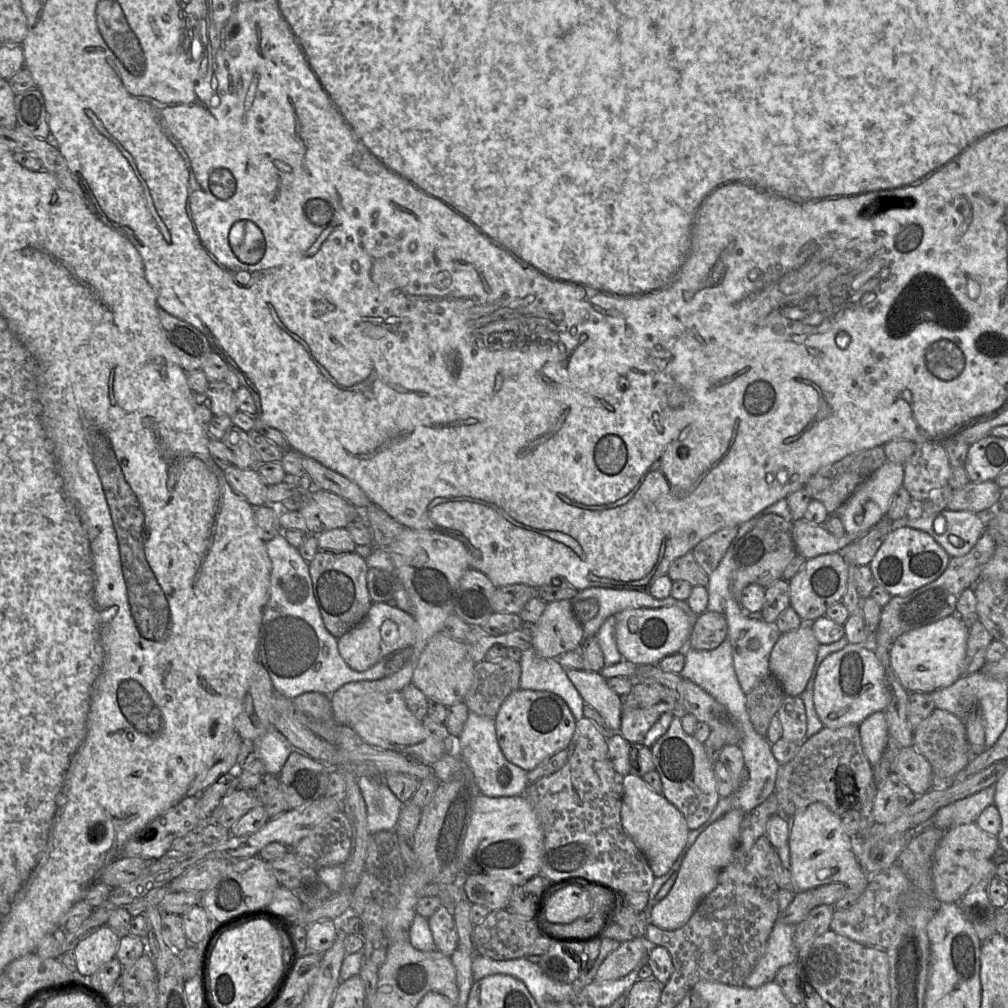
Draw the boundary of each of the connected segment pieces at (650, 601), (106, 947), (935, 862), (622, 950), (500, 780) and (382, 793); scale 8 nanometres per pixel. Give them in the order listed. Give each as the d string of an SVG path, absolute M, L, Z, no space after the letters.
M590 587L579 590L577 595L569 600L572 603L577 600L594 598L598 601L599 610L597 615L590 621L581 624L584 631L584 639L595 636L605 620L616 613L629 608L657 608L677 606L682 609L694 624L697 616L690 609L687 601L677 600L671 596L664 599L656 599L651 596L646 588L604 588Z
M102 925L89 931L74 949L77 970L91 976L116 956L120 936L109 926Z
M976 823L962 824L946 830L943 837L939 841L932 858L933 896L935 899L940 903L959 903L960 899L965 895L965 893L974 883L979 882L985 877L994 877L997 866L992 862L992 856L999 847L1000 845L996 836L985 833L977 826Z
M645 936L620 943L603 961L593 982L614 981L625 977L636 967L644 954L650 955L651 949L656 946Z
M469 712L461 735L457 738L457 754L473 771L481 793L489 797L513 797L524 794L528 786L527 772L504 756L496 736L495 719Z
M364 775L357 776L359 787L367 808L367 825L370 834L379 831L395 831L403 803L383 782L376 786Z

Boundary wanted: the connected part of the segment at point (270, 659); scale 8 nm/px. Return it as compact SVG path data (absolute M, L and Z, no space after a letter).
M282 532L266 542L272 563L269 598L263 609L257 645L257 662L264 667L274 689L288 699L295 699L306 692L320 692L331 696L336 690L349 682L380 680L385 677L384 668L388 657L381 659L366 671L352 670L343 660L339 651L338 639L325 628L319 607L316 603L309 564L301 557Z

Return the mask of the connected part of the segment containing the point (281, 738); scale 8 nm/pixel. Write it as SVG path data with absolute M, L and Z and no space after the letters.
M271 728L258 741L258 756L267 773L278 777L292 751L293 748L286 737L275 728Z

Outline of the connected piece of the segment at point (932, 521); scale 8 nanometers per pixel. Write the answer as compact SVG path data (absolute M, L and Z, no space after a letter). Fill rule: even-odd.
M950 511L922 515L919 519L901 518L891 522L891 529L914 528L928 533L952 557L966 555L986 529L986 518L968 511ZM954 535L963 541L959 548L951 544L949 536Z

